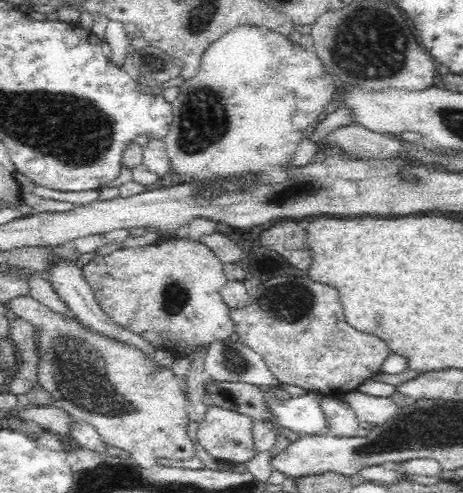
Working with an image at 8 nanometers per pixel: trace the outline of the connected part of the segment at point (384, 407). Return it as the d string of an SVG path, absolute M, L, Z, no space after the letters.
M358 390L346 393L345 398L347 405L354 410L358 422L366 422L374 427L385 424L399 408L389 397L371 396Z

